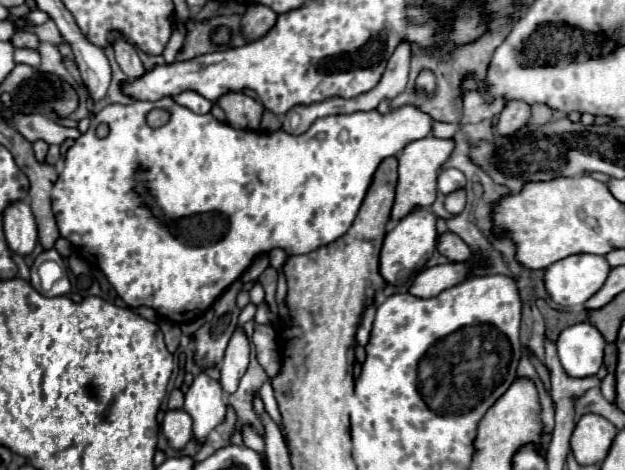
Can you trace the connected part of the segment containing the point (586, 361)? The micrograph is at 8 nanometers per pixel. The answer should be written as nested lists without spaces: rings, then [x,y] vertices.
[[[591,323],[571,325],[557,339],[561,365],[571,377],[595,375],[603,363],[603,347],[605,339]]]

